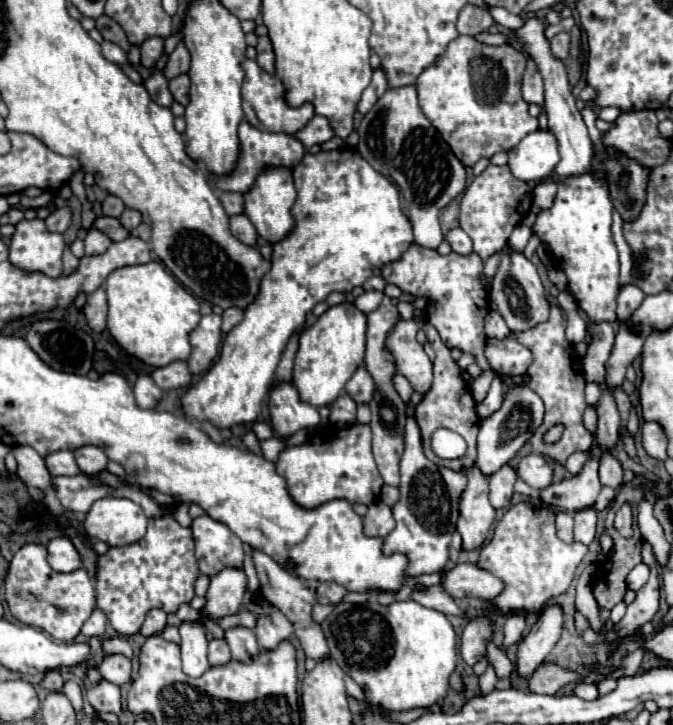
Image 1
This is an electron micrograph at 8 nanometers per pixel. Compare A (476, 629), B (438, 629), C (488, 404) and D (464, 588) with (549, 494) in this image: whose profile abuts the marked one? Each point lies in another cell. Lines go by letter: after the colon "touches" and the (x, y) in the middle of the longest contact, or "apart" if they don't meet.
A: apart
B: apart
C: apart
D: apart

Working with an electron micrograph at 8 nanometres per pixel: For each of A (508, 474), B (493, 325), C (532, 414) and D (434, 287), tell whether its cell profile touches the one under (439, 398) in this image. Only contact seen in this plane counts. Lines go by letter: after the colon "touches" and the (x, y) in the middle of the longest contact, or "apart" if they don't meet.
A: apart
B: apart
C: touches (476, 441)
D: touches (439, 334)

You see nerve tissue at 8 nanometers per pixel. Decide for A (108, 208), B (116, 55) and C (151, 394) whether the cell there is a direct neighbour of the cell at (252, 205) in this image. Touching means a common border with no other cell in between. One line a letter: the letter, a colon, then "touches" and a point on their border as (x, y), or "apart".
A: apart
B: apart
C: apart

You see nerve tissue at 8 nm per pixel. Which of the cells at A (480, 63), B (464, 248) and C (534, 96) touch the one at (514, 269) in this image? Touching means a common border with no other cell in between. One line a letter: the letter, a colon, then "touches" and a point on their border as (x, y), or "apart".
A: apart
B: apart
C: apart

